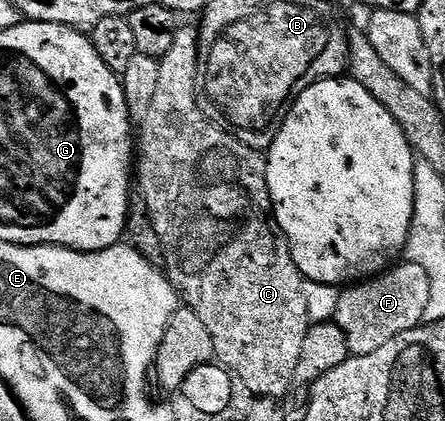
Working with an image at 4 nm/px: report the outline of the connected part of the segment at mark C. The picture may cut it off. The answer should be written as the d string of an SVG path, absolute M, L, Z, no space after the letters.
M179 28L172 48L159 60L160 75L156 82L156 91L152 104L148 107L148 115L140 118L142 130L138 133L138 153L136 149L136 185L142 188L142 197L146 200L146 213L150 216L150 225L162 244L162 257L166 260L164 272L170 278L171 285L178 290L179 298L185 308L193 309L200 315L200 323L208 327L208 335L212 335L214 344L213 356L240 382L254 397L285 398L290 384L298 377L300 351L304 351L304 339L312 332L312 324L308 315L308 305L304 297L305 280L296 267L290 254L290 244L282 236L273 216L270 203L270 192L266 186L266 157L259 150L250 149L240 139L233 137L226 129L221 129L217 123L210 121L208 115L198 104L200 78L198 75L198 29Z

